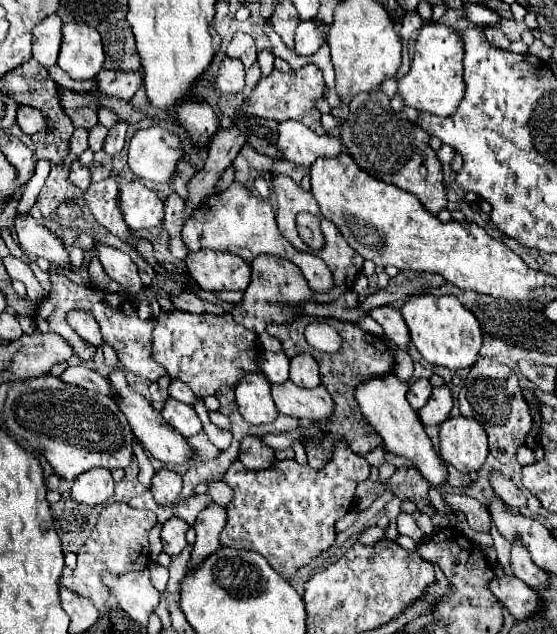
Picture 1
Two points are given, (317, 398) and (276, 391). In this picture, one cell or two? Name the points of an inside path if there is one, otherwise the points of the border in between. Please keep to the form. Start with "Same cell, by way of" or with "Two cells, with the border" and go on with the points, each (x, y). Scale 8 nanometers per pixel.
Same cell, by way of (297, 394)

